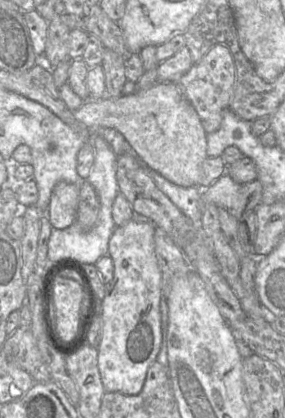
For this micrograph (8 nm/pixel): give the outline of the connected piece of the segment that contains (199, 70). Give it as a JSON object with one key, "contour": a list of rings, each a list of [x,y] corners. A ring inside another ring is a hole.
{"contour":[[[217,44],[176,81],[182,88],[186,99],[195,108],[207,134],[219,128],[223,112],[229,107],[234,92],[235,74],[230,50],[222,44]]]}

